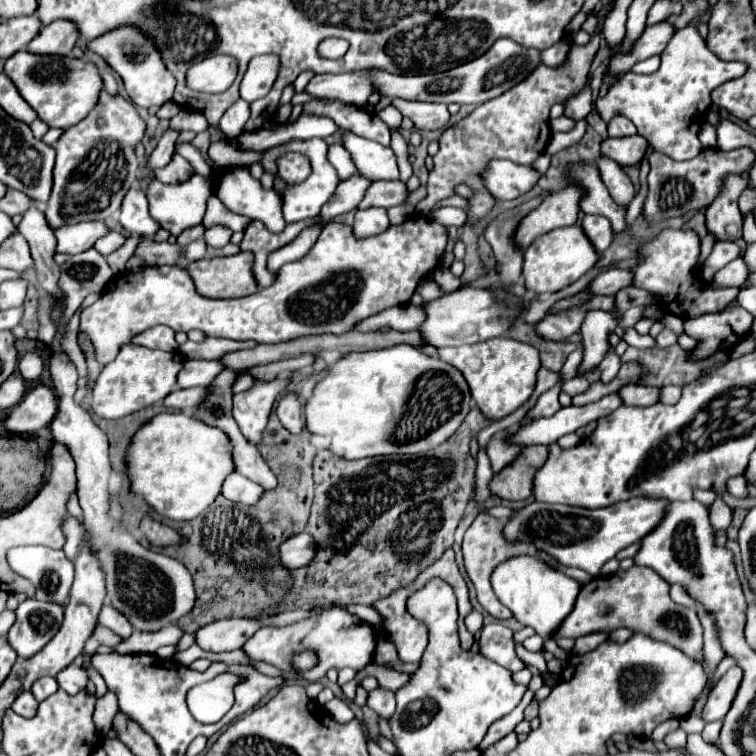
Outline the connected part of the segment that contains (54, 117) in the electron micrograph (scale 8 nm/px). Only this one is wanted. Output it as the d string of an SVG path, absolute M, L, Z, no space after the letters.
M19 50L5 62L5 74L15 82L19 94L51 128L69 128L79 124L99 102L103 78L93 62L73 56L41 56Z

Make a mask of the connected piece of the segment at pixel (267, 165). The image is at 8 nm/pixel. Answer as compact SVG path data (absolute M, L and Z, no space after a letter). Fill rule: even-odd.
M313 138L313 140L293 140L293 142L287 142L287 144L281 144L281 146L275 146L275 148L269 148L263 152L261 156L261 166L265 172L273 174L275 176L275 184L273 184L273 190L281 196L283 200L283 218L285 222L299 222L303 218L315 218L315 214L321 212L321 206L331 198L331 194L335 192L335 186L339 184L339 176L335 174L335 168L327 162L327 142L325 140L319 140L319 138ZM289 150L295 150L295 152L301 152L301 154L307 156L313 164L313 176L309 176L307 180L299 182L299 184L287 184L283 182L279 176L277 176L277 159Z

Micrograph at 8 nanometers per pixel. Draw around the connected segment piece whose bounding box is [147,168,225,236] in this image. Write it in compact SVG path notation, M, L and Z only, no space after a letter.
M225 168L221 172L211 172L209 176L193 174L191 178L187 178L185 182L179 182L179 184L163 184L157 178L153 178L147 186L149 212L151 212L153 220L157 220L161 224L161 228L169 230L173 236L179 236L183 230L201 224L205 208L207 208L207 200L209 200L209 196L213 196L217 192L217 186L219 186L219 180L223 174L225 174Z

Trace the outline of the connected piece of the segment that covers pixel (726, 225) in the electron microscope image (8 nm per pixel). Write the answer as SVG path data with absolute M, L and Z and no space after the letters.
M727 178L725 188L715 198L715 202L707 208L707 232L713 234L715 242L735 242L741 238L743 216L737 208L737 198L747 186L747 180L741 178Z

